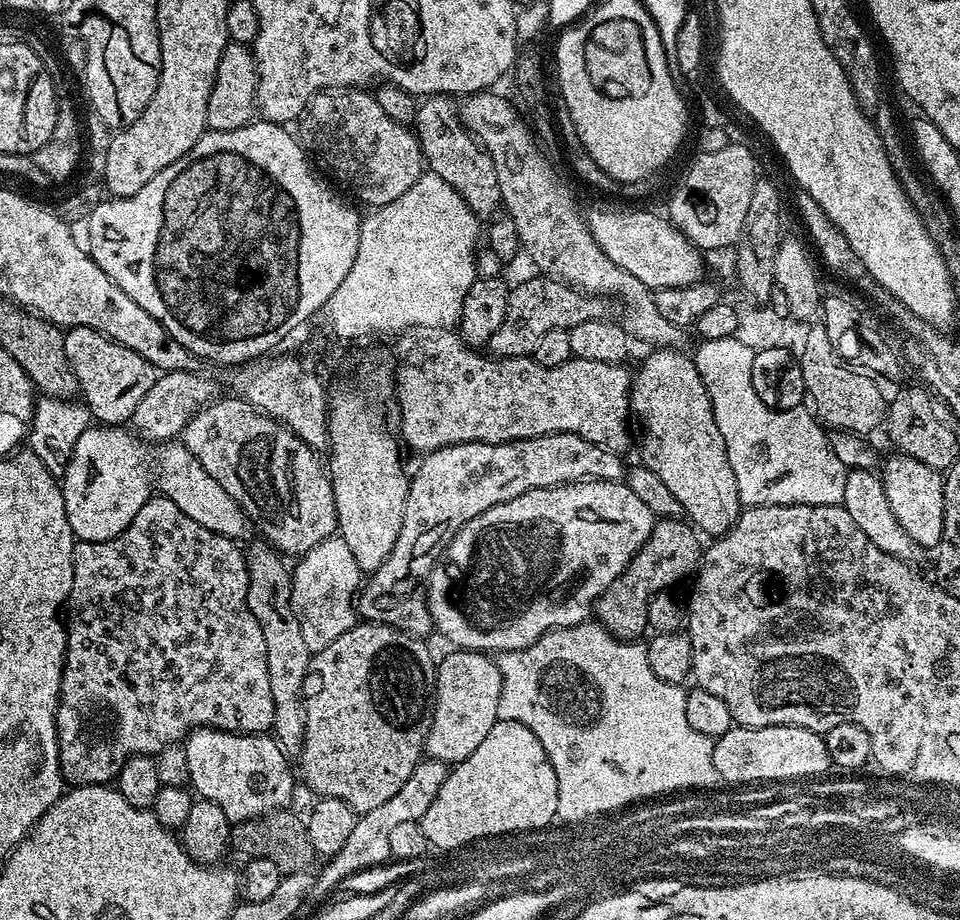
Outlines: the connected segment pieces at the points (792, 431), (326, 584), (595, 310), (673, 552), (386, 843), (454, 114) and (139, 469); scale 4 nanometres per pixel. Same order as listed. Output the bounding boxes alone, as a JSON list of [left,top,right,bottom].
[[694,336,849,508],[291,534,362,653],[486,274,605,357],[595,519,702,641],[310,759,449,901],[414,95,501,218],[60,426,248,540]]

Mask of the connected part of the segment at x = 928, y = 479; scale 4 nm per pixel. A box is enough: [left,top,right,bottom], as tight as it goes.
[882,454,944,549]

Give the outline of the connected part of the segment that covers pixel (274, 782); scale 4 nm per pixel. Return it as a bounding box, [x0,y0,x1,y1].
[182,728,291,820]

